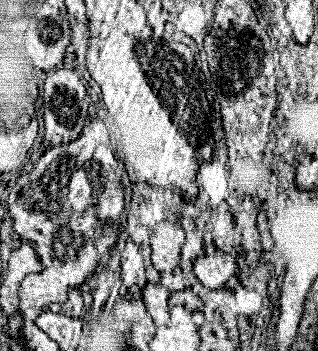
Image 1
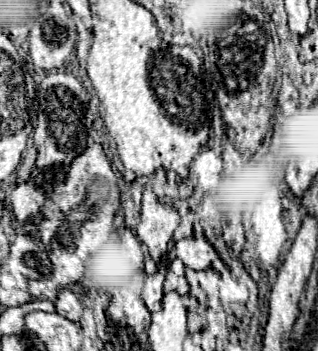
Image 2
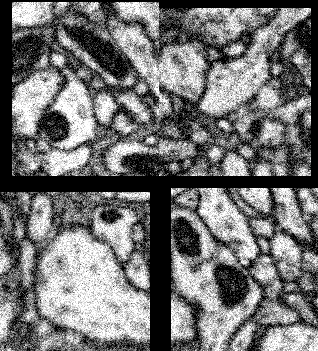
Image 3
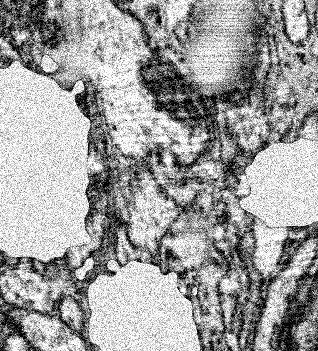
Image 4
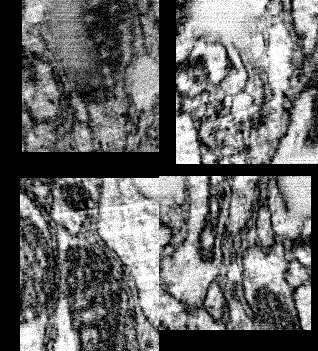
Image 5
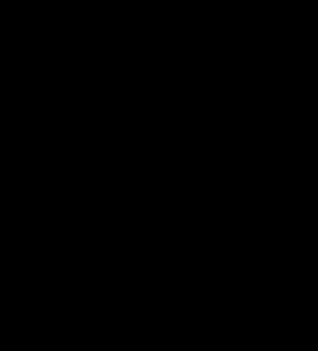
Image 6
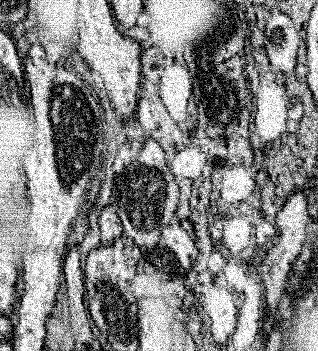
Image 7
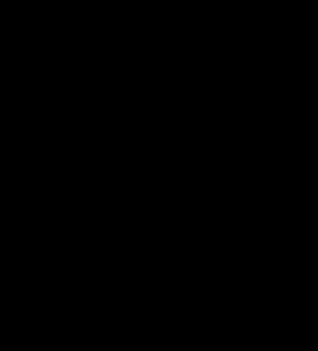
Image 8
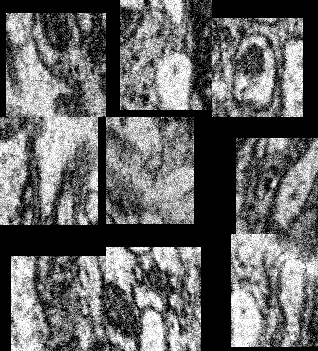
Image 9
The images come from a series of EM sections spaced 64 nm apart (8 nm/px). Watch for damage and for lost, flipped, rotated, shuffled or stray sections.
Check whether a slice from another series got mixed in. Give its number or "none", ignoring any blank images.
3

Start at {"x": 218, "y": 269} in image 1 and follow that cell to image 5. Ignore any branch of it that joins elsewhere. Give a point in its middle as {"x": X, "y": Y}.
{"x": 206, "y": 65}

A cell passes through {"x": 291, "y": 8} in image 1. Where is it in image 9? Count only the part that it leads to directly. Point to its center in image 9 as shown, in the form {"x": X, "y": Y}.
{"x": 255, "y": 59}

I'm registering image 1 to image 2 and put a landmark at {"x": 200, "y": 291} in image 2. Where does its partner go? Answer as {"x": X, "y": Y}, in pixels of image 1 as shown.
{"x": 208, "y": 309}

